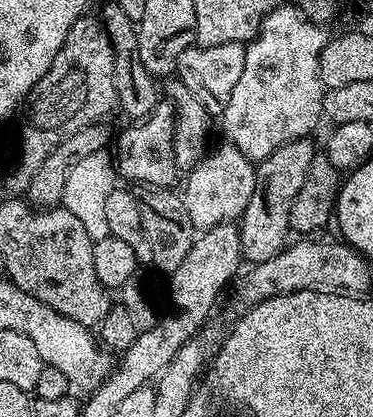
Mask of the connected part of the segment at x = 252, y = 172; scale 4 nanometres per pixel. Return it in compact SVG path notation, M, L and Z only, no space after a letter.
M221 143L213 148L203 161L199 161L194 168L187 170L188 182L182 188L182 196L186 203L186 211L190 211L190 219L197 230L208 230L218 224L235 222L246 211L246 203L250 203L250 195L254 195L256 186L256 165L249 157L242 155L238 147Z

